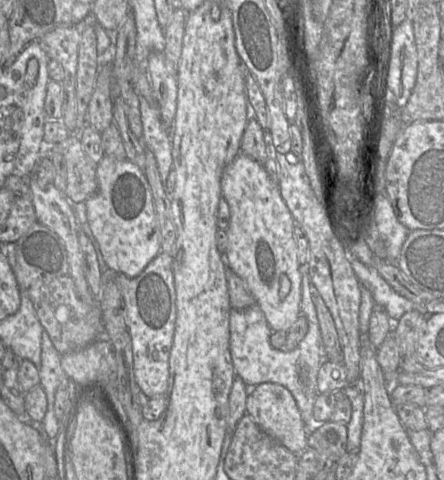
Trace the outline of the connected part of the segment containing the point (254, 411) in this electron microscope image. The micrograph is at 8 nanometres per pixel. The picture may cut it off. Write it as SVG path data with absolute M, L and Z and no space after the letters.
M262 383L250 387L246 414L269 436L279 441L295 454L300 454L308 448L309 431L302 420L300 410L291 392L276 383Z

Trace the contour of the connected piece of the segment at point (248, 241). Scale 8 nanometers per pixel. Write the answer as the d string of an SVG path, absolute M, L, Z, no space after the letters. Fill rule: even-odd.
M240 152L223 171L221 192L230 208L230 224L226 230L228 244L223 254L226 268L230 268L245 282L256 300L256 305L264 313L272 332L287 331L301 314L302 274L294 239L296 222L281 196L279 185L270 179L260 162ZM281 275L286 275L291 281L290 290L283 298L280 297Z

